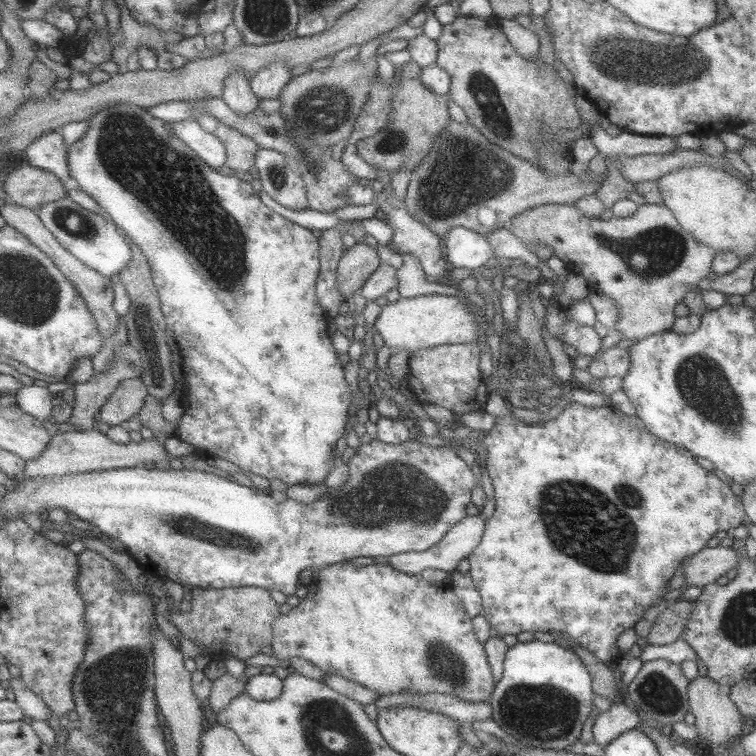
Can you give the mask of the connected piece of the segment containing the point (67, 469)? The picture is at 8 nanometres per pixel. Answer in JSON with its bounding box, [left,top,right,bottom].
[20,428,177,478]

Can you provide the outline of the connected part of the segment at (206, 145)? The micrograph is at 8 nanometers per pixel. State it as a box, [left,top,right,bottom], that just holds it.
[168,119,227,168]

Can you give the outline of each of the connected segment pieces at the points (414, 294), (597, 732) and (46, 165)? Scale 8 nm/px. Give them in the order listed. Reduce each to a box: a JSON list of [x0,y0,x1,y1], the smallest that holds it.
[[398,254,455,298],[592,701,642,749],[26,129,72,185]]

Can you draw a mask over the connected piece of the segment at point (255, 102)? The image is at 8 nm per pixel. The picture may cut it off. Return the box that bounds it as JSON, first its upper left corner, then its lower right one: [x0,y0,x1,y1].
[222,72,260,114]

